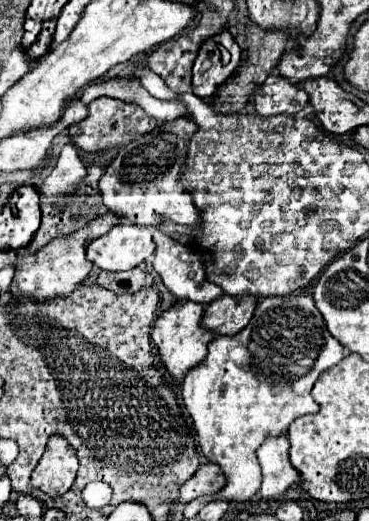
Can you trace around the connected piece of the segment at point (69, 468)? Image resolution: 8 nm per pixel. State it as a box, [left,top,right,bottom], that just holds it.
[31,436,79,496]

